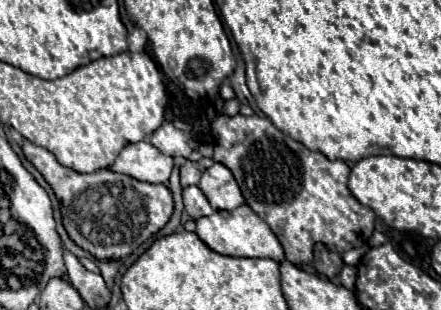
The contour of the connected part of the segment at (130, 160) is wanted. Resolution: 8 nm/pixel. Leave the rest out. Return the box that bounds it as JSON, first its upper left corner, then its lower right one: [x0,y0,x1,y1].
[112,142,174,184]

